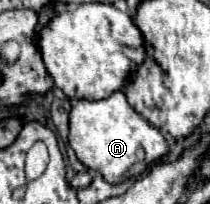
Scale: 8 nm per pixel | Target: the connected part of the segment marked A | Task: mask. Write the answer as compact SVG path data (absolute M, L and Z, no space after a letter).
M116 91L100 101L74 101L70 113L68 141L78 161L84 163L88 169L98 171L108 183L122 183L132 165L150 165L170 153L164 135L156 127L148 125L148 121L128 105L124 91Z

